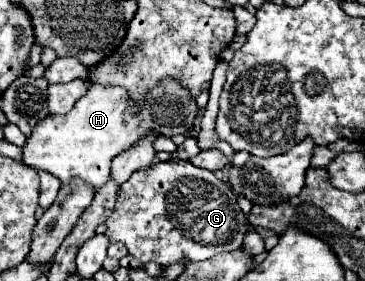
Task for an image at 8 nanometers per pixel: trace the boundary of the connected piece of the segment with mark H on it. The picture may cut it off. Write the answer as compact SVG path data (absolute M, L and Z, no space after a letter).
M164 81L160 87L146 95L148 99L134 111L126 89L90 85L88 93L80 97L74 109L66 115L46 115L38 121L34 133L20 147L22 161L36 171L46 171L62 183L82 179L94 189L100 189L110 179L112 159L126 151L134 141L146 135L150 129L160 135L184 135L188 127L196 125L196 103L190 93L178 81Z

